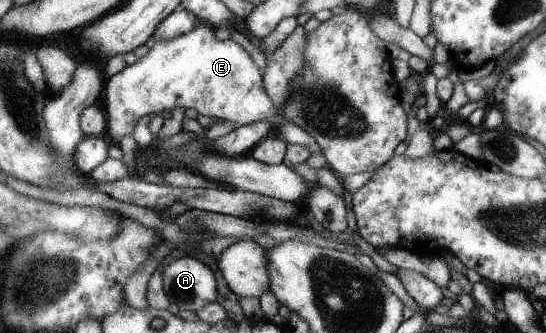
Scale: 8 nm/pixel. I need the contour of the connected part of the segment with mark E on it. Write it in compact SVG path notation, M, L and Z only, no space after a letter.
M200 21L184 35L172 39L158 40L149 49L148 55L138 59L135 64L128 64L124 70L106 79L101 106L106 114L106 135L118 143L124 135L131 135L136 123L144 115L172 111L175 107L196 110L197 113L218 120L228 120L243 126L252 122L267 121L275 128L279 124L289 123L285 117L278 115L277 107L264 87L261 69L240 44L232 39L216 39L215 29L211 24Z

